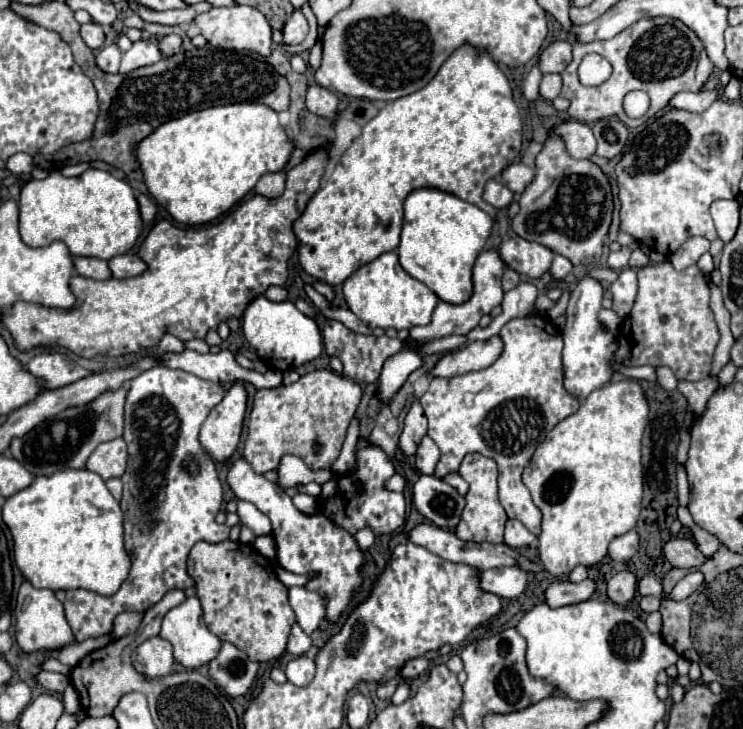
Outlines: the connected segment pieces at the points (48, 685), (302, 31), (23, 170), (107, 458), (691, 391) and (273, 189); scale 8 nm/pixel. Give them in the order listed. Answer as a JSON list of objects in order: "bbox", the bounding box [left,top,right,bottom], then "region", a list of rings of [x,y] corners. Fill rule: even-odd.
[{"bbox":[34,671,70,693],"region":[[[40,671],[34,677],[46,691],[50,693],[64,693],[64,689],[70,685],[70,679],[64,673],[52,673],[52,671]]]},{"bbox":[282,9,308,45],"region":[[[296,9],[290,15],[290,19],[286,21],[286,25],[282,29],[282,35],[284,35],[284,41],[290,43],[290,45],[296,45],[296,43],[302,43],[304,41],[304,37],[308,35],[308,21],[302,15],[300,9]]]},{"bbox":[6,153,32,175],"region":[[[16,153],[6,161],[6,167],[14,175],[28,175],[32,171],[32,157],[28,153]]]},{"bbox":[86,437,126,481],"region":[[[118,437],[106,443],[100,443],[94,453],[88,457],[86,469],[98,473],[104,481],[110,477],[120,477],[126,471],[126,443]]]},{"bbox":[678,377,718,415],"region":[[[706,377],[702,381],[690,383],[690,381],[680,381],[678,383],[678,391],[688,399],[688,403],[692,405],[692,411],[696,415],[700,415],[708,403],[708,397],[712,397],[712,393],[718,389],[718,381],[716,377]]]},{"bbox":[254,171,286,197],"region":[[[278,171],[278,173],[266,173],[260,177],[260,181],[256,183],[254,191],[258,195],[264,195],[264,197],[278,197],[282,191],[284,191],[284,185],[286,185],[286,173],[284,171]]]}]

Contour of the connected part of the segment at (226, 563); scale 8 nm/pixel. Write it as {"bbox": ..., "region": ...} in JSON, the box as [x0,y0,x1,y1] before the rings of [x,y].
{"bbox":[188,539,296,661],"region":[[[230,539],[220,543],[198,541],[188,555],[188,573],[196,583],[194,589],[204,609],[204,623],[214,635],[218,635],[222,641],[230,641],[240,651],[248,653],[252,661],[274,661],[286,651],[288,633],[296,623],[292,607],[288,605],[288,589],[280,583],[268,559],[258,555],[252,545],[244,545],[240,541]]]}

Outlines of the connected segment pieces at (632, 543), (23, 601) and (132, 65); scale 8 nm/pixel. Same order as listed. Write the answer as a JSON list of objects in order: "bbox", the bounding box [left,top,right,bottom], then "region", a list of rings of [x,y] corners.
[{"bbox":[608,531,638,561],"region":[[[628,531],[610,543],[608,557],[612,561],[628,561],[636,551],[638,551],[638,533]]]},{"bbox":[16,581,76,651],"region":[[[28,581],[22,583],[16,603],[16,641],[24,651],[52,651],[76,643],[70,625],[64,617],[62,603],[54,597],[50,589],[36,589]]]},{"bbox":[120,41,162,73],"region":[[[136,41],[124,55],[122,55],[122,65],[120,65],[120,73],[130,73],[138,67],[144,65],[154,65],[162,59],[160,49],[152,43],[152,41]]]}]

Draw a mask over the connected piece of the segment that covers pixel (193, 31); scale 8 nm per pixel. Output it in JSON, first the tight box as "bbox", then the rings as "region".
{"bbox":[187,5,272,57],"region":[[[232,5],[232,7],[218,7],[210,9],[208,13],[198,15],[190,25],[187,36],[194,38],[197,35],[204,35],[206,41],[212,47],[228,49],[228,51],[252,51],[262,57],[270,57],[272,53],[272,33],[266,17],[250,5]]]}

